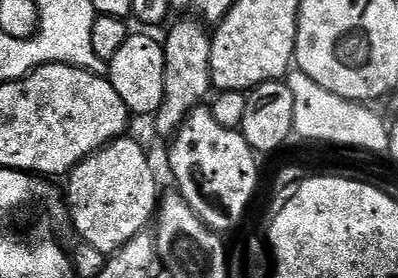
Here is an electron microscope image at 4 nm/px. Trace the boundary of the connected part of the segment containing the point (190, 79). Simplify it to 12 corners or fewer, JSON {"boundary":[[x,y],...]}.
{"boundary":[[192,16],[162,38],[166,80],[154,121],[171,139],[213,89],[212,34]]}

